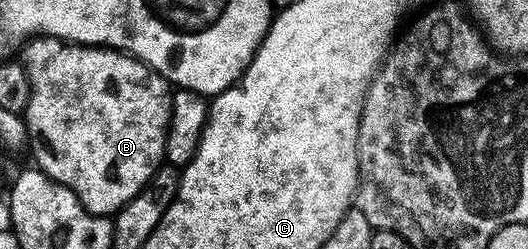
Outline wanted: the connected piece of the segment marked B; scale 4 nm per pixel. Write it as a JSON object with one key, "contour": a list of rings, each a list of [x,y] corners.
{"contour":[[[36,37],[23,48],[21,59],[31,82],[25,122],[29,151],[39,162],[38,170],[68,187],[90,215],[114,216],[164,166],[172,88],[162,75],[134,55],[110,47]]]}

